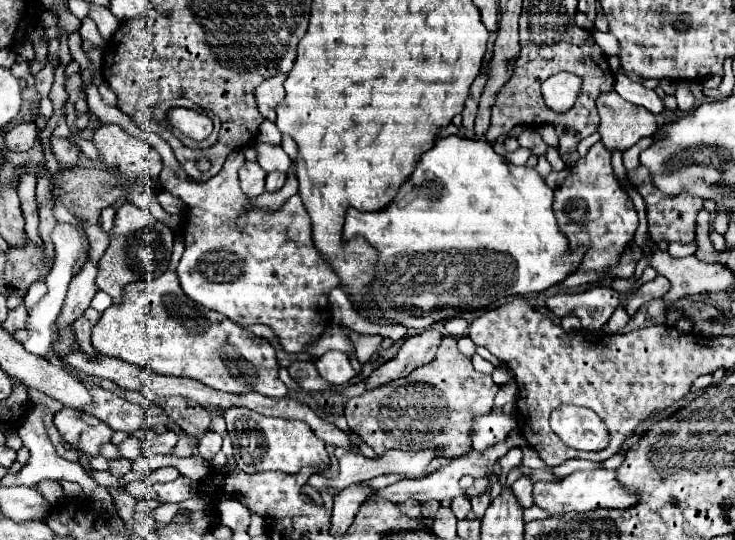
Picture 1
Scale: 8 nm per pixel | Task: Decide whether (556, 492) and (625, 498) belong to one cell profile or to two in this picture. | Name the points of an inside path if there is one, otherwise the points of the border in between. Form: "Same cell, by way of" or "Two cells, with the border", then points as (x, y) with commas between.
Same cell, by way of (567, 490)

